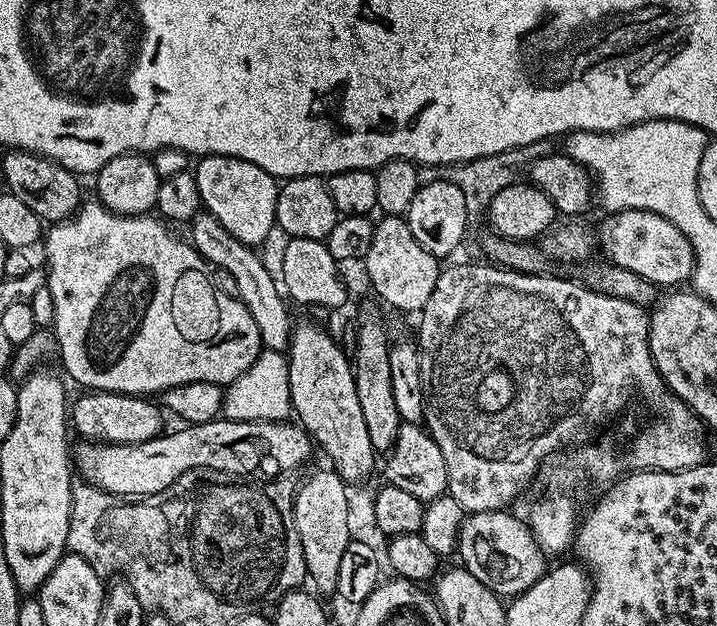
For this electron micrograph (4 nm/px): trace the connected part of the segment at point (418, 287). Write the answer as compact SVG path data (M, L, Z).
M384 216L375 221L373 230L373 241L370 243L370 250L366 257L368 264L368 280L372 283L377 294L385 300L392 308L400 312L419 313L430 302L430 296L434 294L434 288L438 278L442 275L441 261L431 256L420 243L414 234L410 234L410 226L404 216Z

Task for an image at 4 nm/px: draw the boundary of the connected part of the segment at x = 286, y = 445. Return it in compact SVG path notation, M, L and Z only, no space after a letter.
M217 418L206 424L184 426L181 432L161 434L142 444L101 444L99 442L80 442L74 448L74 468L80 472L96 488L109 493L115 493L123 498L152 498L155 492L164 492L179 476L187 474L191 468L203 470L226 470L230 474L237 471L261 473L268 467L270 458L278 458L284 471L296 468L314 449L314 441L299 423L296 422L261 422L259 420L229 420Z

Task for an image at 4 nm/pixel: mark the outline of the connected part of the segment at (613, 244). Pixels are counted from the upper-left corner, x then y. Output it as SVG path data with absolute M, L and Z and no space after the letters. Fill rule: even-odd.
M627 208L623 212L612 212L600 224L600 236L598 232L598 244L604 247L606 255L612 259L611 263L617 268L625 268L626 270L634 270L634 274L642 274L642 278L646 278L654 285L663 286L663 284L672 284L668 286L680 286L680 284L689 279L693 268L696 267L696 256L692 252L690 242L682 234L682 230L678 230L678 226L674 226L666 218L662 218L653 212L643 212L637 208Z

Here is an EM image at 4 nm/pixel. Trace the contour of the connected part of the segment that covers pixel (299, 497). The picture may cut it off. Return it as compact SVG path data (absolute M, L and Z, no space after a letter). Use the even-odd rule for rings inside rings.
M335 470L327 471L314 473L301 486L300 493L295 493L292 513L294 522L298 526L298 534L302 538L302 550L308 571L307 579L310 584L312 580L311 587L317 593L332 594L336 592L338 566L342 566L342 554L346 554L346 546L353 532L348 525L349 485Z

